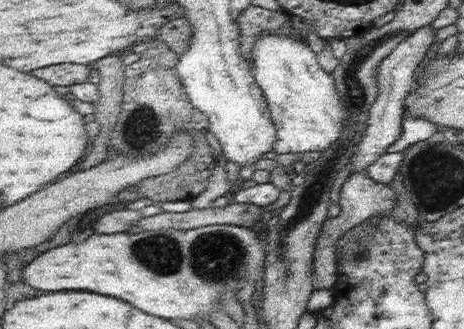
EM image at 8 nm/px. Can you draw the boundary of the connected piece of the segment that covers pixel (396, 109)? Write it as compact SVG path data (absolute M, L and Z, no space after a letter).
M426 25L413 32L406 40L403 40L390 54L385 62L379 68L379 80L381 84L381 95L376 106L372 109L369 118L369 129L364 142L359 145L360 150L353 158L354 166L351 174L356 171L367 170L367 168L376 162L398 138L402 130L402 121L404 116L404 98L414 82L414 74L422 58L426 56L428 48L434 43L434 37L437 30L432 25Z

